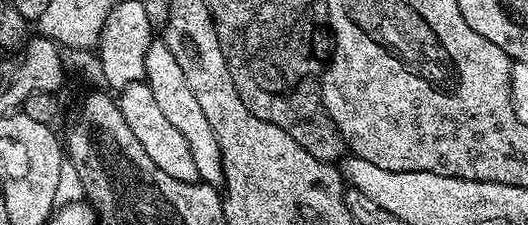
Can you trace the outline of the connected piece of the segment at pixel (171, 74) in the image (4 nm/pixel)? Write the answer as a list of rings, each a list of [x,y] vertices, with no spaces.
[[[162,39],[152,40],[149,51],[145,55],[146,83],[149,91],[153,91],[157,104],[161,106],[161,112],[169,118],[169,123],[181,131],[185,143],[189,143],[189,152],[193,155],[199,181],[210,182],[218,178],[223,171],[221,163],[221,147],[217,147],[217,135],[213,135],[213,127],[209,127],[209,119],[201,112],[201,106],[197,104],[197,98],[193,91],[189,91],[189,82],[185,80],[185,74],[181,72],[181,66],[173,51],[169,51],[167,44]]]

